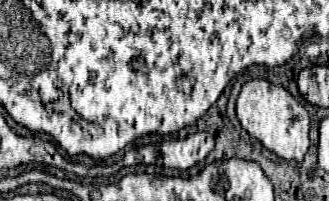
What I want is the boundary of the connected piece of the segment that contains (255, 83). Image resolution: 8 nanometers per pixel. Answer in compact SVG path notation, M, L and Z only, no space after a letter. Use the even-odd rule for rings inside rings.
M252 79L242 85L242 91L236 99L236 115L242 123L242 127L256 137L266 149L276 153L282 159L300 163L310 147L308 129L310 129L310 117L302 103L298 103L284 87L272 85L266 79Z

